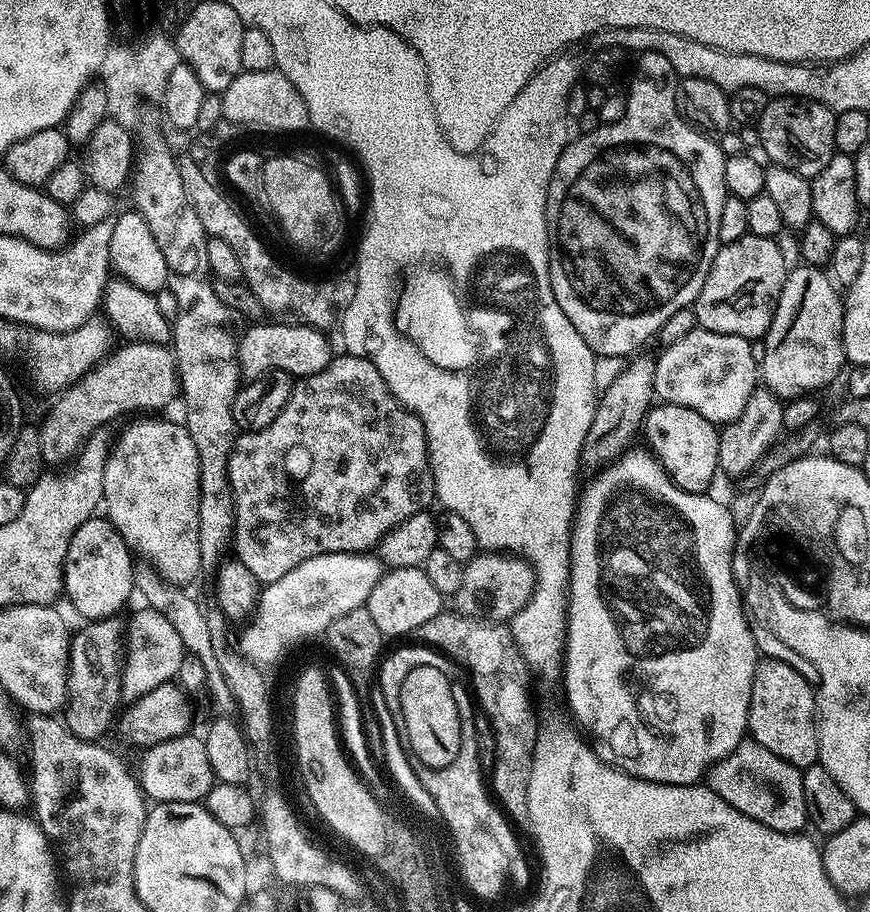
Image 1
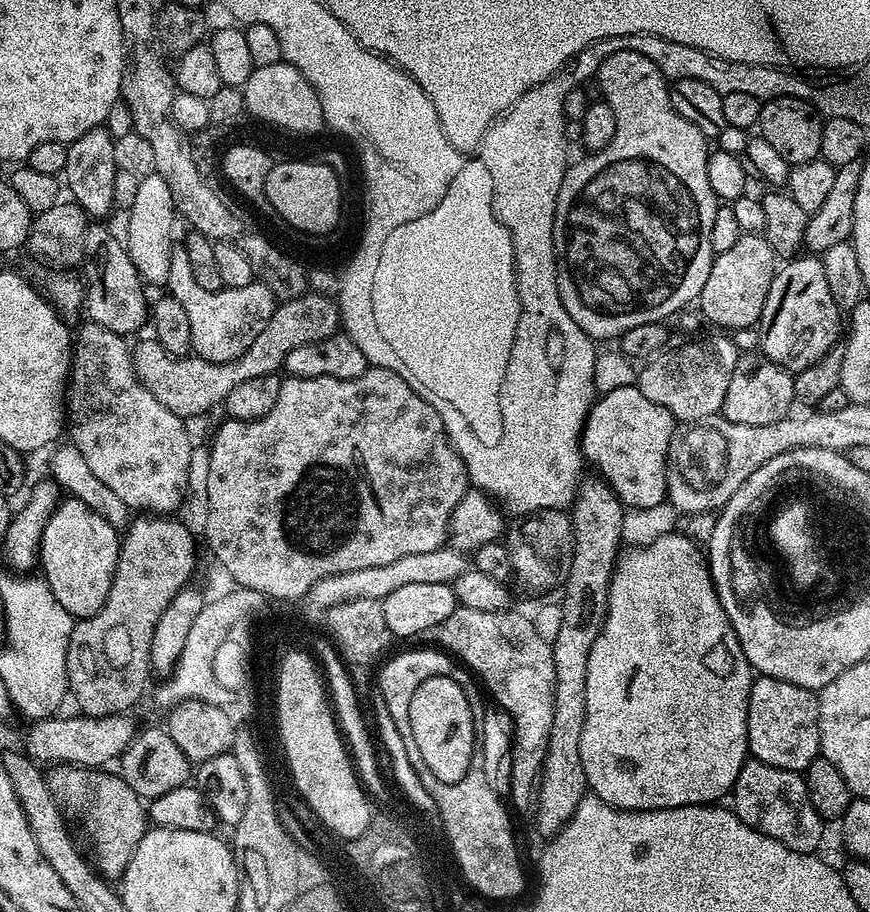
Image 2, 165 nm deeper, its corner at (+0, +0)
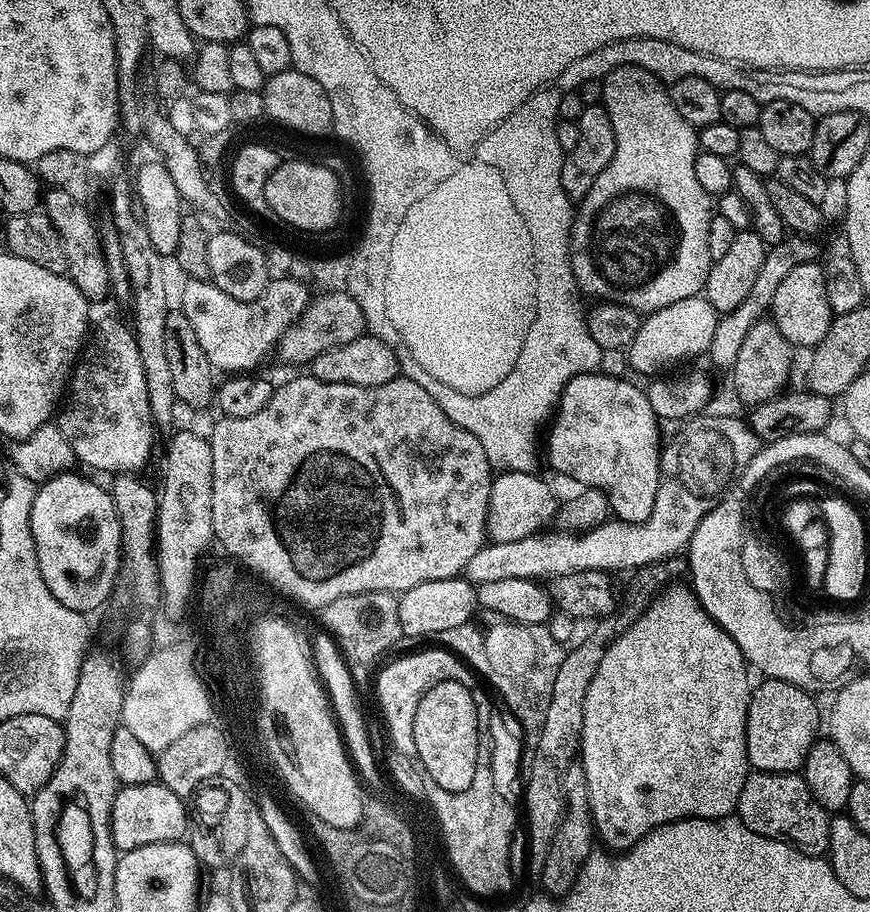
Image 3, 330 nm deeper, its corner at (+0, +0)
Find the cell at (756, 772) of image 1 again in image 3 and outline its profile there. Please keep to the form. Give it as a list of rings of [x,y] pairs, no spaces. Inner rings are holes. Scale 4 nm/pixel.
[[[749,771],[736,812],[739,820],[754,830],[754,834],[786,842],[808,856],[823,857],[828,852],[830,816],[822,806],[818,806],[814,794],[810,794],[810,786],[806,786],[803,775],[795,772]]]

